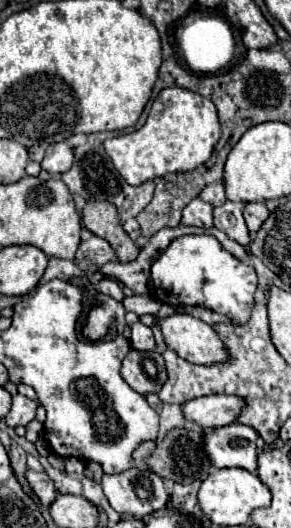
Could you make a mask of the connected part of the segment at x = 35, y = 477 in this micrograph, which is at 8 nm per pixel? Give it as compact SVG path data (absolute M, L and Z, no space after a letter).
M27 470L27 482L31 484L33 492L39 496L41 504L43 506L51 506L57 498L57 488L55 488L55 482L47 476L47 472L35 472L35 470Z

